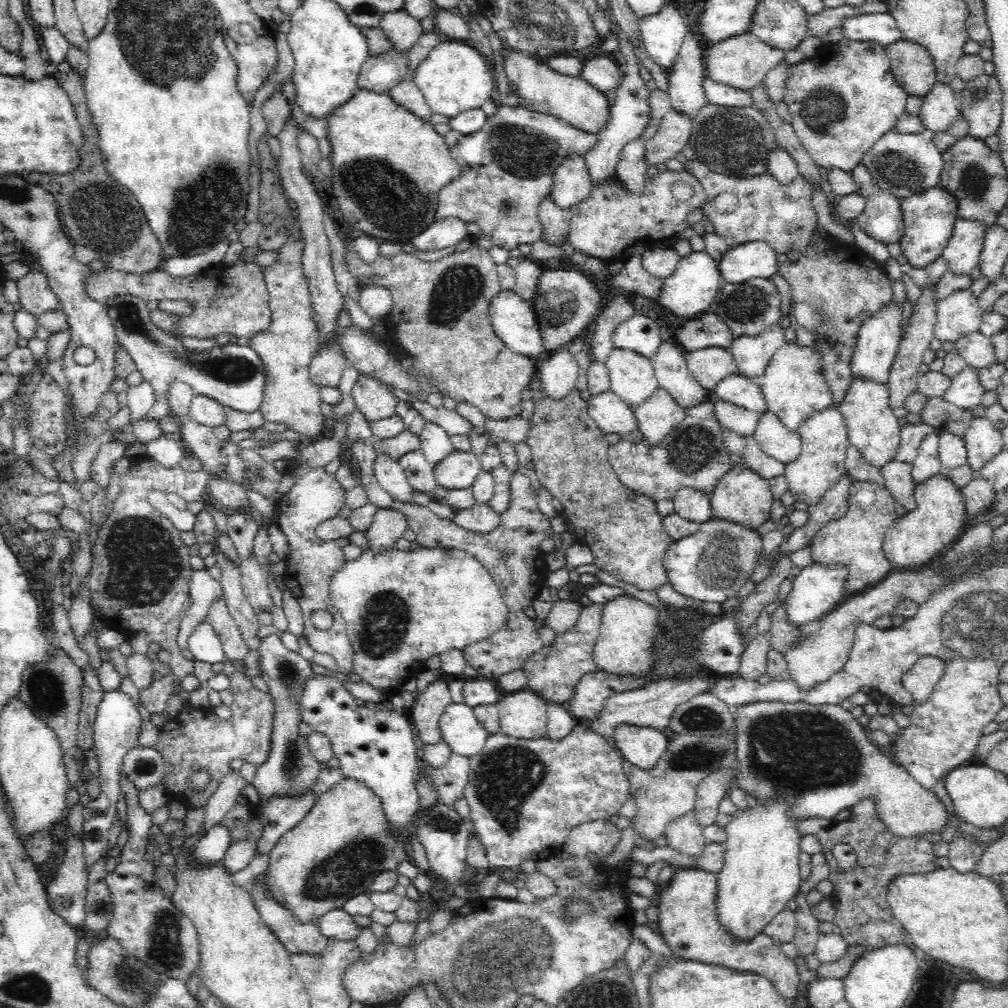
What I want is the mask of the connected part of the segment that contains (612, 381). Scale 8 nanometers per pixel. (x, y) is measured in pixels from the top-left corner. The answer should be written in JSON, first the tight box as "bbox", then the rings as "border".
{"bbox":[605,348,659,410],"border":[[[615,348],[605,363],[610,391],[620,403],[634,410],[650,399],[659,385],[650,361],[631,352]]]}

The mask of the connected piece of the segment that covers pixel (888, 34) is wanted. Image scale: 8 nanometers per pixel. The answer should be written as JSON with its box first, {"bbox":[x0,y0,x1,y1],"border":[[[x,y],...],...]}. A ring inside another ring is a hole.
{"bbox":[838,12,901,47],"border":[[[889,12],[850,16],[838,28],[843,38],[852,42],[875,40],[887,47],[901,39],[895,18]]]}

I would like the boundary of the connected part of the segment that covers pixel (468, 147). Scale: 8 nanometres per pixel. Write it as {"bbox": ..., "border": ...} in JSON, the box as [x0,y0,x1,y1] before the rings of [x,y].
{"bbox":[434,105,600,250],"border":[[[502,105],[492,118],[487,118],[481,130],[463,136],[451,148],[452,158],[461,168],[461,173],[458,178],[440,189],[434,220],[442,222],[448,218],[456,218],[465,223],[476,222],[482,234],[487,235],[494,245],[506,250],[512,250],[520,244],[532,244],[540,239],[539,208],[550,196],[556,170],[564,164],[564,160],[572,156],[583,159],[588,152],[592,152],[592,148],[600,144],[599,136],[581,132],[577,127],[555,116],[532,112],[522,106]]]}

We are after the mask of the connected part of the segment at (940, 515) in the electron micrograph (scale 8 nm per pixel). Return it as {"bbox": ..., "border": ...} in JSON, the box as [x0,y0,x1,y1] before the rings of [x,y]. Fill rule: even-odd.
{"bbox":[881,475,967,571],"border":[[[944,475],[936,476],[925,484],[916,485],[913,492],[916,508],[898,518],[886,531],[881,549],[893,570],[918,571],[940,556],[951,543],[958,539],[959,530],[967,518],[965,500],[961,491]]]}

